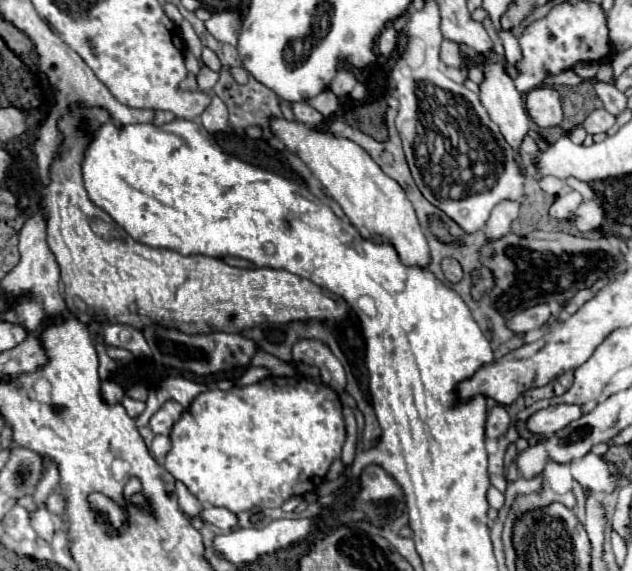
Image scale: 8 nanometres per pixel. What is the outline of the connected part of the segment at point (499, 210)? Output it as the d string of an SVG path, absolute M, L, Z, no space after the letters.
M500 202L492 210L492 214L490 214L490 218L484 226L486 238L488 240L498 240L498 238L510 234L510 224L516 218L518 218L518 202Z

